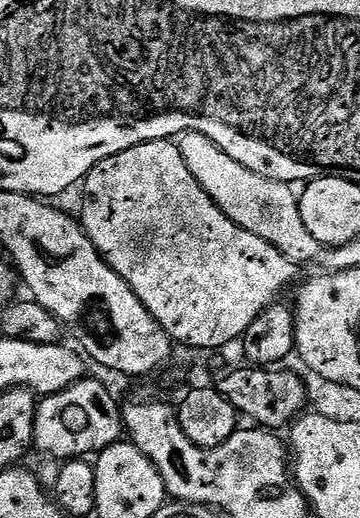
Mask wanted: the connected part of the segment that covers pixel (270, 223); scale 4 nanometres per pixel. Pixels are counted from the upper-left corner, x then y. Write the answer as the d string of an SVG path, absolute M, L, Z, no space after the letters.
M183 133L179 138L179 144L191 175L195 175L195 179L201 184L203 191L207 191L209 198L236 225L259 235L259 239L267 239L267 243L274 245L288 261L292 261L298 266L304 267L308 261L313 261L316 257L318 260L322 256L323 246L317 242L315 235L311 235L311 231L307 231L307 227L303 227L298 194L292 193L289 190L292 188L286 182L272 181L263 175L255 175L255 171L247 171L247 167L235 163L235 159L231 159L231 155L227 155L219 146L211 143L211 139L207 139L202 133Z

